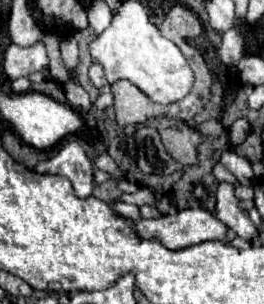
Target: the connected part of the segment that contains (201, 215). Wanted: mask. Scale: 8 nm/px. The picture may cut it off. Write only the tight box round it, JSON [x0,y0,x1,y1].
[132,208,226,250]

